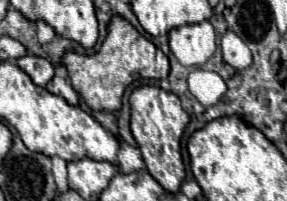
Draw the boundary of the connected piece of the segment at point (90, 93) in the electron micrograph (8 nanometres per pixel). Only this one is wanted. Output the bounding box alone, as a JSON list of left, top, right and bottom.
[62,17,170,113]

